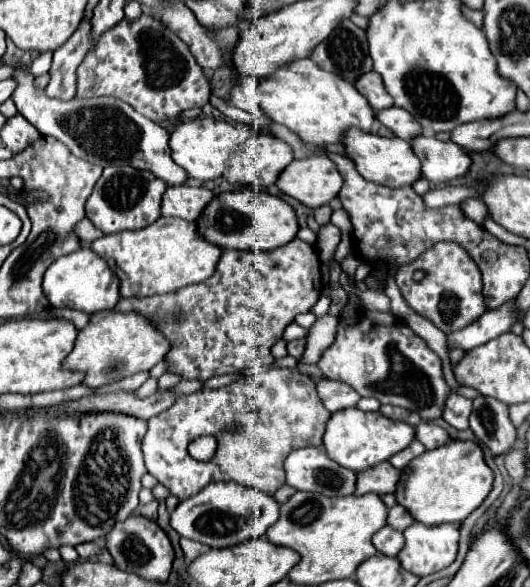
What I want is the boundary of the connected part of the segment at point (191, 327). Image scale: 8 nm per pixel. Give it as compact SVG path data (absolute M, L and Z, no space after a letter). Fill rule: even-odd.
M294 238L292 242L276 248L276 250L268 250L268 252L260 252L260 250L226 250L216 266L216 272L206 280L206 282L200 282L200 284L190 284L186 288L180 288L176 292L170 292L170 294L162 294L162 296L150 296L150 298L134 298L134 300L120 300L116 304L116 310L136 310L136 312L142 312L152 324L156 324L156 328L160 332L164 332L170 342L172 342L172 348L166 356L168 360L168 372L178 372L182 374L184 378L192 378L192 380L208 380L208 378L214 378L214 376L222 376L222 374L234 374L234 372L240 372L244 368L266 368L274 362L272 358L272 344L278 342L282 338L282 332L284 328L294 322L294 318L302 312L310 312L310 308L316 304L316 300L320 298L322 294L322 274L320 274L320 260L318 260L318 248L314 244L308 244L300 238Z

